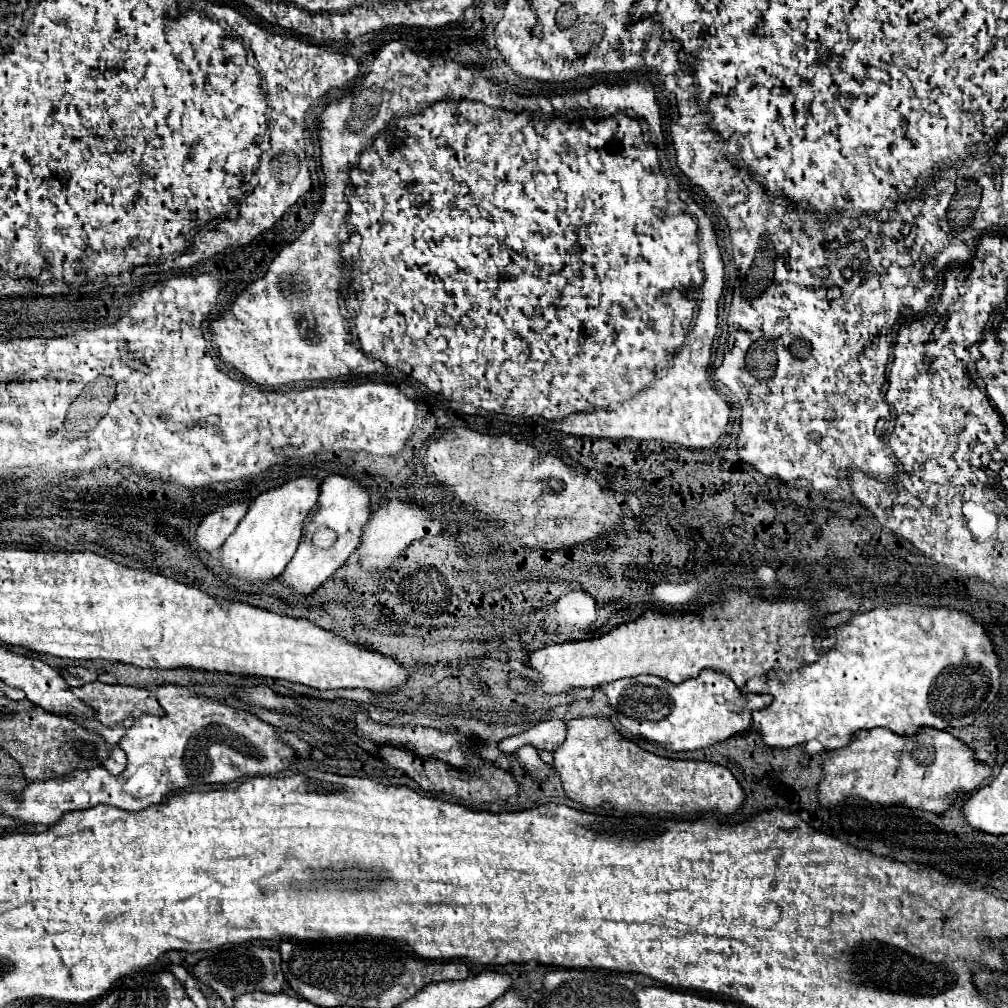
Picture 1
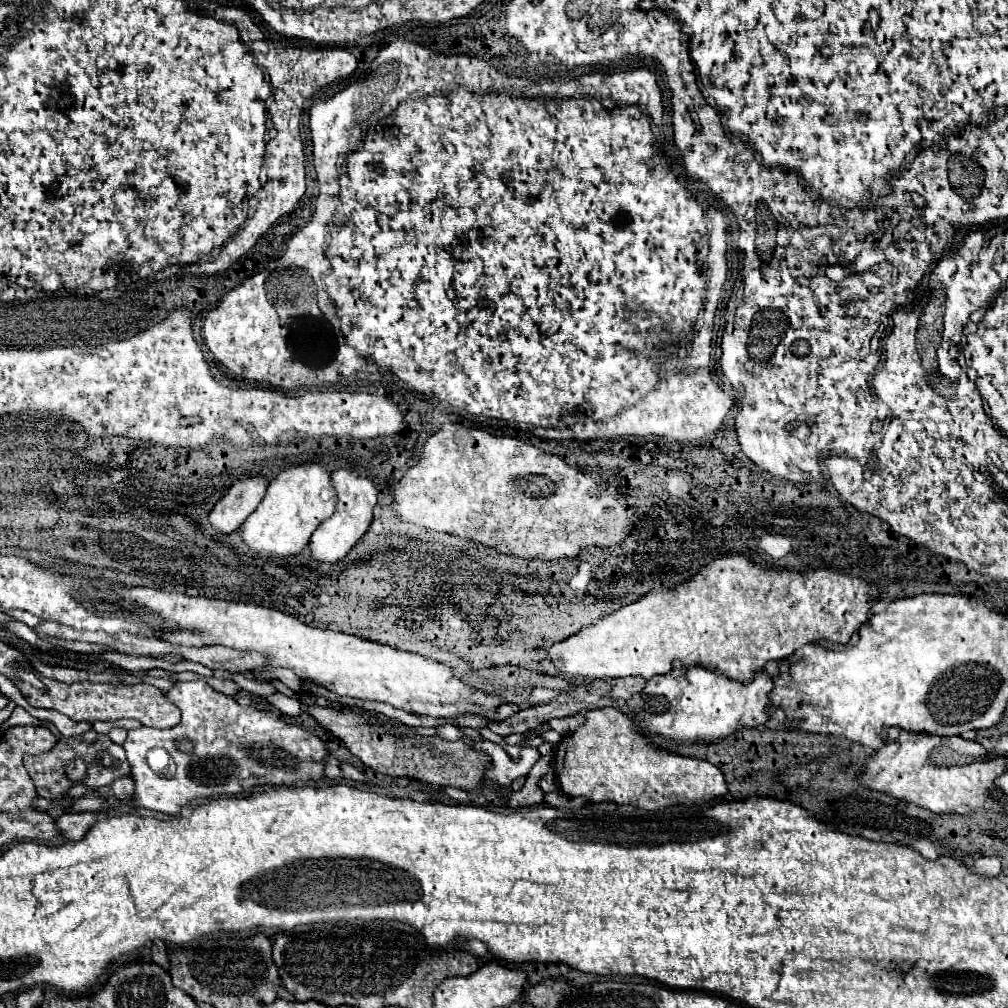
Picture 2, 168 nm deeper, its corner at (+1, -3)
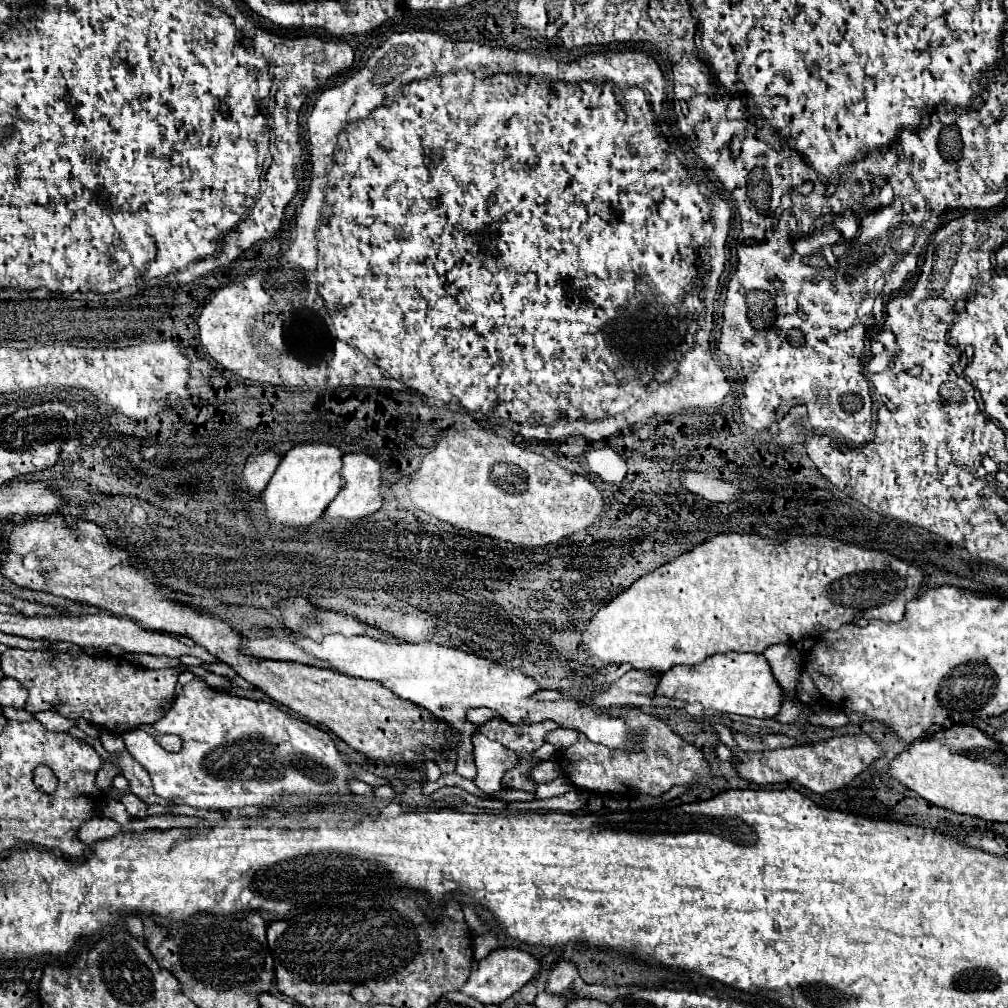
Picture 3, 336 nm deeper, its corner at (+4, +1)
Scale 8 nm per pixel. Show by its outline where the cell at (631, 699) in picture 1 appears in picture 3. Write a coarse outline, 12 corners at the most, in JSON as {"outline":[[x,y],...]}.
{"outline":[[710,655],[662,673],[656,695],[772,719],[764,655]]}

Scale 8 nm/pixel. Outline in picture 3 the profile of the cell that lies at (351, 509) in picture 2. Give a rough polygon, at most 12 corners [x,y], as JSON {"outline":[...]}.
{"outline":[[342,457],[344,487],[324,519],[356,521],[382,507],[380,463]]}

